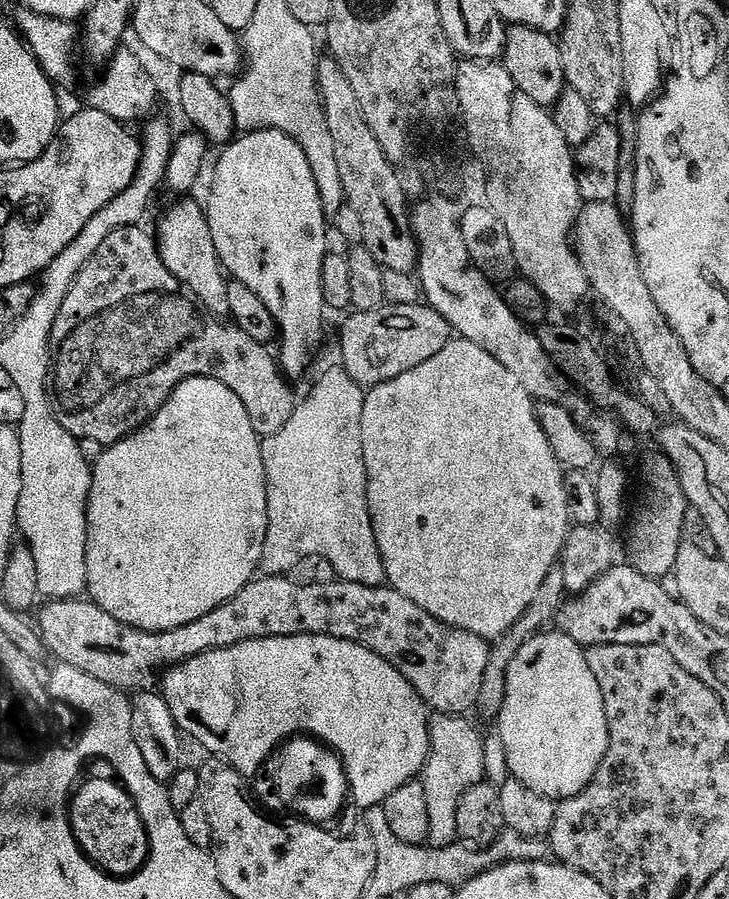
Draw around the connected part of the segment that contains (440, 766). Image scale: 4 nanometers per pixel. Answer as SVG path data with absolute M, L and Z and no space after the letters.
M436 714L428 726L428 761L424 763L422 799L430 810L428 840L443 846L457 839L458 810L465 799L464 791L484 776L484 740L470 721L460 714Z

